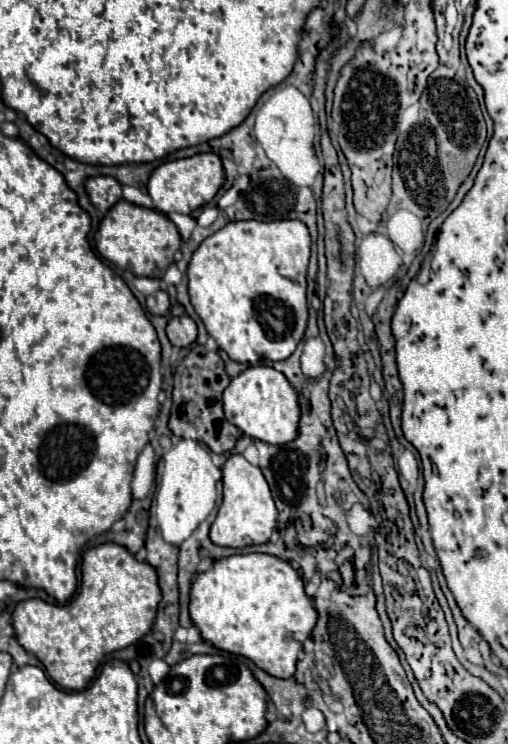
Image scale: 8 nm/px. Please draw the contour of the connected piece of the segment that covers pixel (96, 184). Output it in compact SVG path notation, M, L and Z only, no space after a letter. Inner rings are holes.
M110 176L90 178L90 182L86 182L86 192L88 192L90 202L102 212L106 212L114 202L118 202L122 198L120 182Z

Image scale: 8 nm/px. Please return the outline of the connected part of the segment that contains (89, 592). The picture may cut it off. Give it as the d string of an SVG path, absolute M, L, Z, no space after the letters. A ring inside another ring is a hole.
M100 544L84 552L82 584L76 598L58 606L38 598L24 600L12 612L12 628L18 644L44 664L58 686L84 690L106 652L122 650L150 630L158 602L156 570L138 562L124 546Z

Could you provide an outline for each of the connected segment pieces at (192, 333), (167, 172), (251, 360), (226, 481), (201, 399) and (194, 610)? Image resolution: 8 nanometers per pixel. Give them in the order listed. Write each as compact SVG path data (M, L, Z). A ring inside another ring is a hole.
M186 314L180 318L170 318L168 326L166 326L166 334L168 334L168 340L172 346L178 346L178 348L190 346L198 334L196 322Z
M206 152L206 154L194 154L192 158L180 158L180 160L160 164L150 174L146 188L148 188L148 194L154 202L154 208L158 208L160 212L164 212L164 214L172 214L172 212L190 214L192 210L210 202L216 196L222 182L224 182L224 170L222 170L220 156Z
M240 220L228 222L224 228L204 238L194 250L188 264L188 294L190 302L206 326L206 332L218 342L236 362L248 362L252 366L266 360L276 362L288 358L304 336L308 322L306 308L306 268L310 260L310 234L300 220L258 222Z
M234 454L222 466L222 484L224 484L224 498L218 508L216 520L210 526L210 540L218 546L230 548L244 548L244 536L250 536L254 544L268 542L270 534L276 530L278 510L274 506L270 488L260 472L258 466L250 464L244 456Z
M200 344L192 348L174 372L174 404L168 428L180 438L194 438L198 442L204 442L216 454L232 450L236 440L240 438L240 430L230 424L222 412L222 390L228 386L228 382L230 378L224 372L224 362L218 352L210 352Z
M234 554L220 558L214 566L198 574L190 588L190 618L200 630L202 640L212 642L216 648L252 660L260 670L276 678L290 678L296 670L296 656L302 642L310 636L316 624L316 610L304 592L304 582L298 572L286 562L270 554Z

